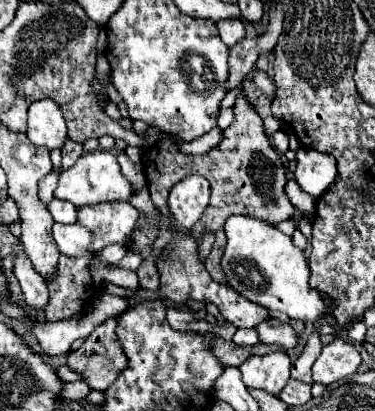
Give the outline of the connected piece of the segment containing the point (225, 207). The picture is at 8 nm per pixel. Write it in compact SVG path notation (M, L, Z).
M240 96L234 104L236 118L230 124L230 128L224 130L222 142L212 148L204 156L184 156L178 152L178 148L170 140L160 140L156 142L150 150L142 154L142 164L144 164L144 174L148 180L148 190L152 202L164 210L164 202L168 196L168 190L172 184L180 182L182 178L190 174L200 174L210 182L210 206L204 212L204 218L200 218L198 234L202 234L204 228L212 230L216 234L216 242L212 246L212 252L206 258L206 268L212 274L216 282L228 284L224 278L224 270L220 266L220 258L226 248L226 232L224 232L224 222L232 214L246 214L252 218L260 218L272 226L284 220L292 220L296 208L290 204L284 184L286 184L286 170L280 160L278 150L272 146L270 138L264 134L262 128L262 118L254 112L254 108L248 104L244 96Z

